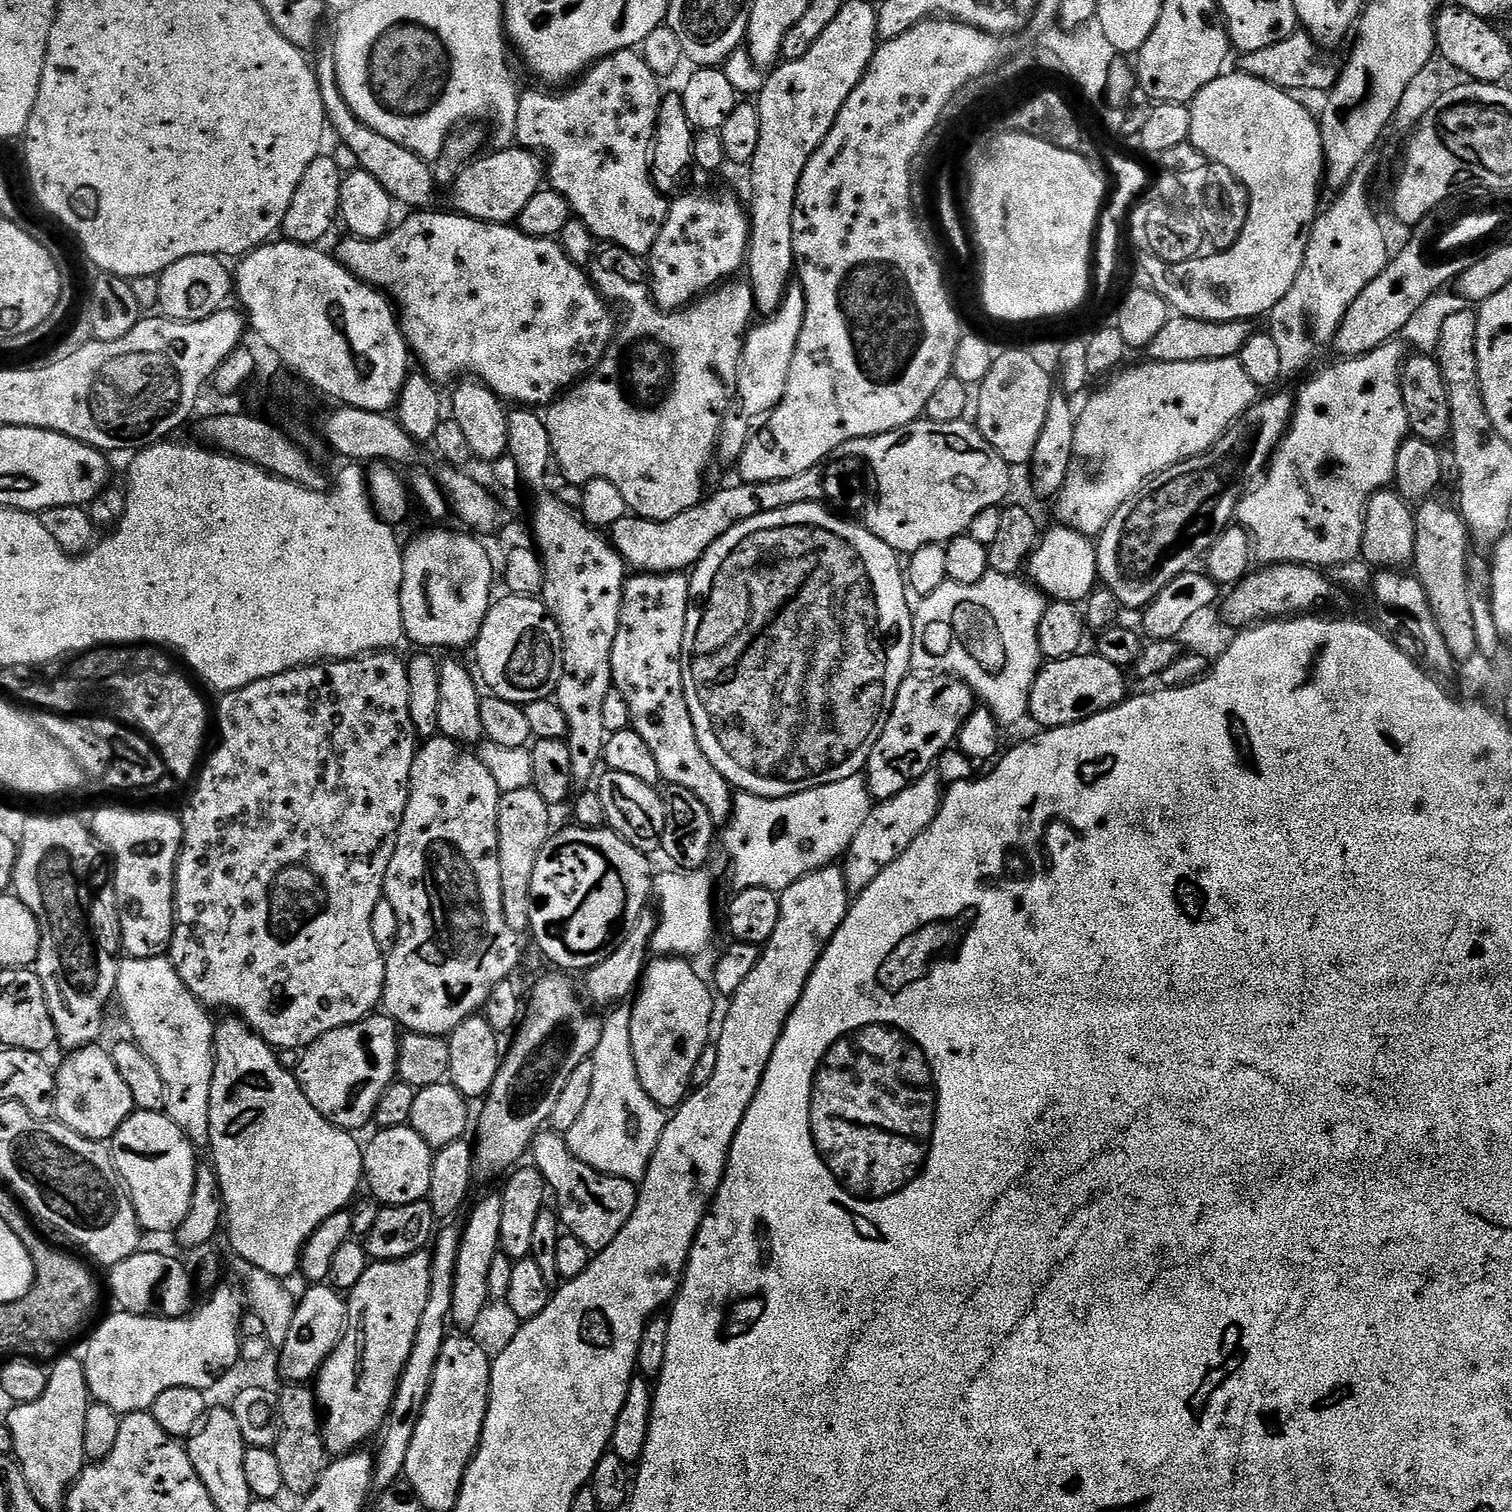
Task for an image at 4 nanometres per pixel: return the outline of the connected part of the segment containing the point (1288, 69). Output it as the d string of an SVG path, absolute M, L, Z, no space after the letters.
M1298 30L1290 38L1282 42L1274 42L1274 46L1266 46L1263 50L1243 53L1239 57L1239 71L1248 76L1262 78L1274 86L1283 88L1286 92L1301 94L1300 92L1321 92L1327 94L1336 85L1340 76L1341 65L1332 61L1331 51L1325 50L1307 32Z

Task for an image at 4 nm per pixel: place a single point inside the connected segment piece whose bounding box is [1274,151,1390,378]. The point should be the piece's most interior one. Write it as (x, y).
(1346, 250)

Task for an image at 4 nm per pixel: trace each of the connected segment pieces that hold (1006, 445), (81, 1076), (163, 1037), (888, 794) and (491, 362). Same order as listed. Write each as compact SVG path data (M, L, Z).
M1027 347L1001 351L994 366L990 366L990 374L978 385L980 397L974 400L974 423L982 438L1009 466L1031 465L1053 391L1054 376L1046 372Z
M97 1042L87 1044L85 1048L77 1048L69 1051L68 1056L56 1068L56 1115L55 1119L64 1124L74 1134L82 1134L82 1138L99 1140L101 1142L111 1141L112 1135L130 1118L132 1113L137 1111L134 1098L130 1095L130 1089L126 1087L126 1082L122 1079L122 1074L118 1074L118 1066L114 1066L114 1058L107 1047L103 1048L103 1043Z
M167 955L154 958L128 956L119 961L116 996L124 1011L131 1039L154 1062L166 1082L164 1112L197 1149L209 1147L210 1086L214 1082L216 1024L213 1013L182 982Z
M910 674L902 682L890 718L866 765L868 790L873 801L889 800L910 786L934 765L959 737L960 727L977 707L978 697L964 680L943 674Z
M416 210L404 221L397 223L382 238L377 240L361 240L360 237L349 235L334 249L334 255L340 265L348 269L353 276L371 284L373 288L387 294L398 305L398 323L404 330L404 338L413 357L420 359L425 375L433 382L440 380L455 381L461 374L475 378L481 384L488 385L501 400L511 402L516 406L547 406L557 399L565 390L573 387L584 379L599 364L606 354L613 336L618 331L617 321L612 321L612 312L608 309L609 301L601 296L600 289L592 283L589 273L581 265L576 264L564 252L555 239L543 240L537 236L527 236L519 227L509 224L493 226L486 221L475 220L455 211L432 212L433 210Z

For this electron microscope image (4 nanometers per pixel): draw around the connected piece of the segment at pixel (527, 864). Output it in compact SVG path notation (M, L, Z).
M533 787L503 793L498 806L498 862L502 870L502 914L510 922L510 930L524 934L530 922L530 878L534 878L534 862L546 846L552 825L553 809Z

